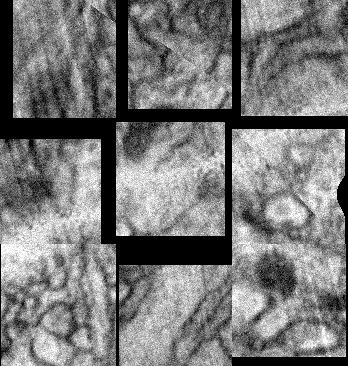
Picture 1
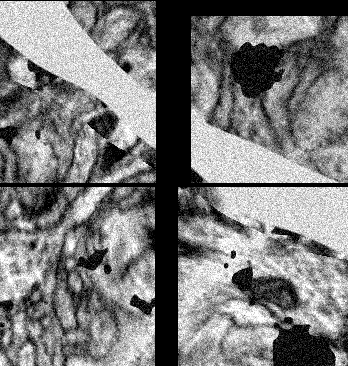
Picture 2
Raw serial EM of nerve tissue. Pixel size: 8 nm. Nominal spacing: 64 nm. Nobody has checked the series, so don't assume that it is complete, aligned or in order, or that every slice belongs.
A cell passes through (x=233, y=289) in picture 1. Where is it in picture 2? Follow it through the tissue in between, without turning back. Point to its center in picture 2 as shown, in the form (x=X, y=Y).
(x=244, y=311)

